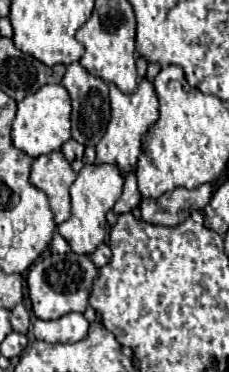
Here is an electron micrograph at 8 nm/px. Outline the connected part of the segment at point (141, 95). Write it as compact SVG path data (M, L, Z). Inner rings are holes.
M140 77L138 89L134 93L122 93L114 83L110 83L110 123L102 137L102 141L96 145L96 163L114 163L118 165L120 173L126 175L128 171L136 169L136 159L140 155L140 139L148 131L150 125L158 119L158 97L154 93L152 81L146 77Z

